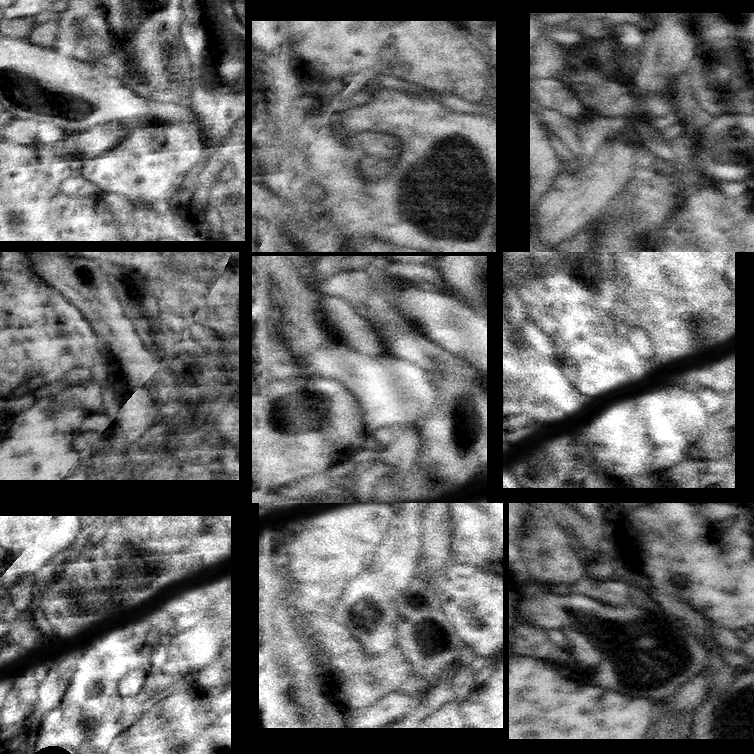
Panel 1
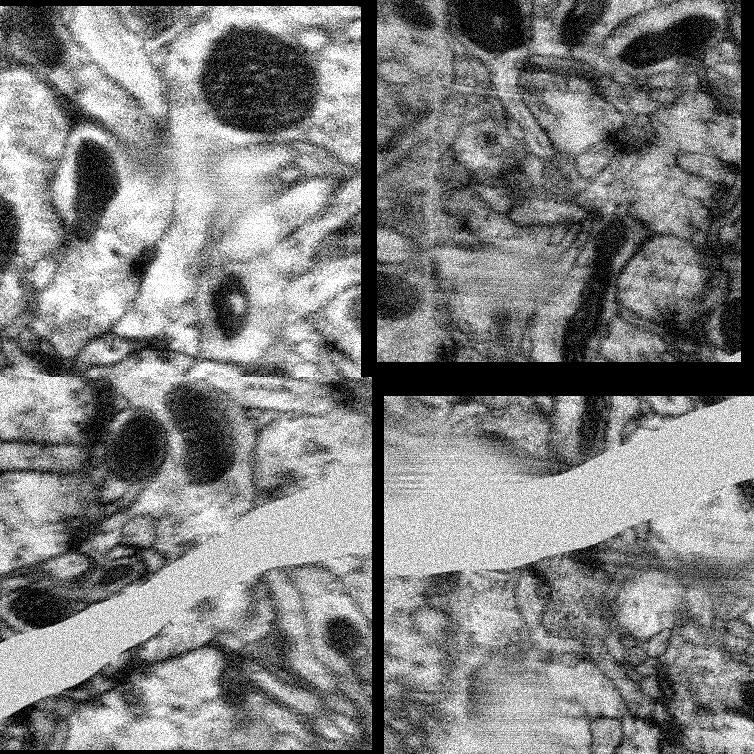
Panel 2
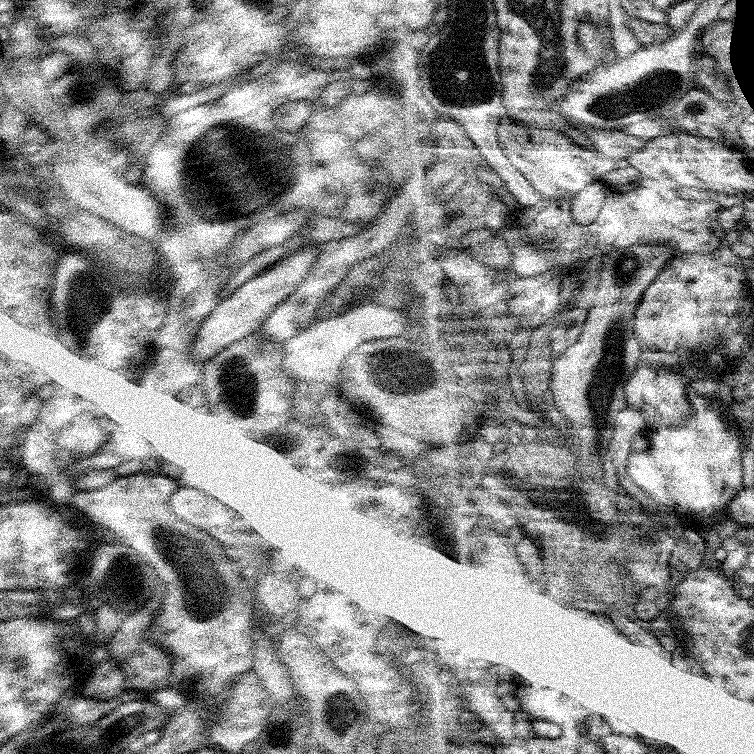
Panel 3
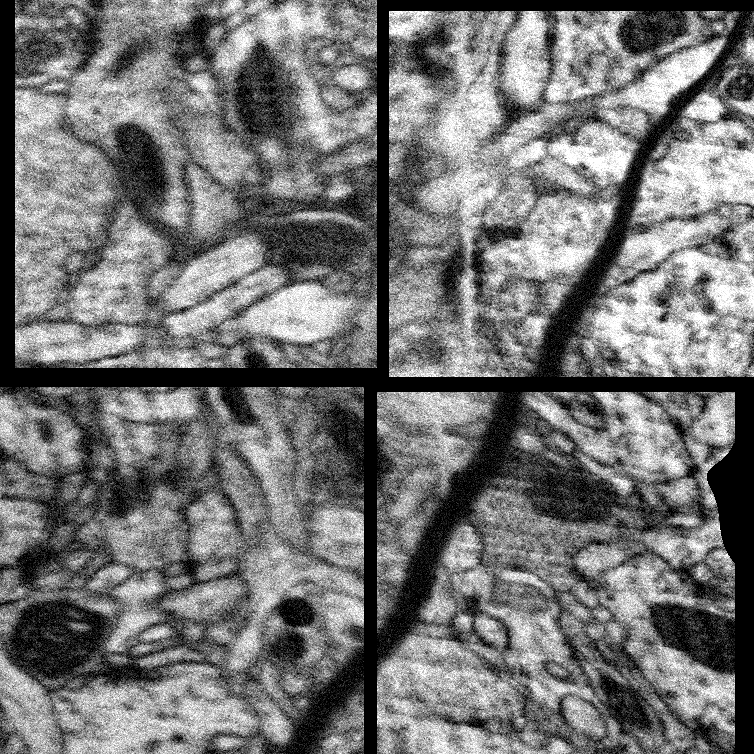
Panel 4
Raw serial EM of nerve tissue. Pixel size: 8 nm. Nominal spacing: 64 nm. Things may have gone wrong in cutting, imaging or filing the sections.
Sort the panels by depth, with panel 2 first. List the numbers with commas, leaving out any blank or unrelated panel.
2, 3, 1, 4

